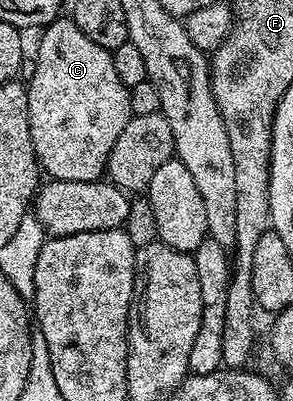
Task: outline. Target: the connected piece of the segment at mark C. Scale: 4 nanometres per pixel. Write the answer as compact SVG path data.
M59 16L41 31L34 75L26 86L28 124L38 165L55 182L97 182L106 173L112 144L130 119L130 91L116 76L112 53L88 40L73 17Z

